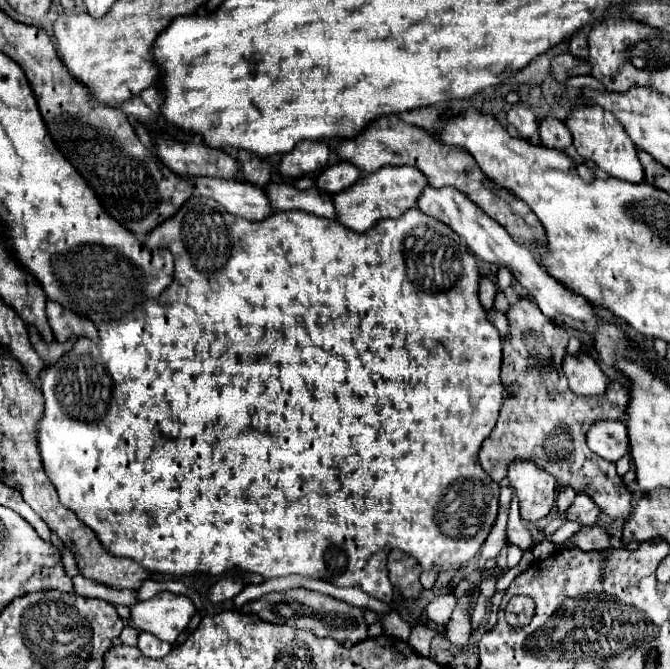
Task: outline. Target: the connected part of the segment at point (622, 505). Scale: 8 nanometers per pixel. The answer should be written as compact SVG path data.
M520 297L516 303L510 305L510 309L506 311L506 317L510 321L510 331L502 337L502 373L500 373L502 385L506 391L506 399L500 409L500 419L496 423L492 435L482 443L480 465L492 477L492 481L500 483L506 477L506 465L514 457L524 455L526 459L532 459L538 467L542 467L544 471L554 475L558 483L570 485L576 493L586 493L608 517L628 519L628 515L632 513L632 495L628 493L622 479L618 477L616 465L600 459L596 453L592 453L586 447L586 433L592 423L596 423L600 419L618 419L618 421L626 419L626 403L628 403L630 393L628 393L622 377L612 373L608 391L602 397L596 397L596 399L578 397L576 393L570 391L566 377L562 373L562 367L560 367L562 359L566 355L566 345L568 345L570 335L560 325L556 325L552 319L548 319L536 307L536 303L532 299Z

